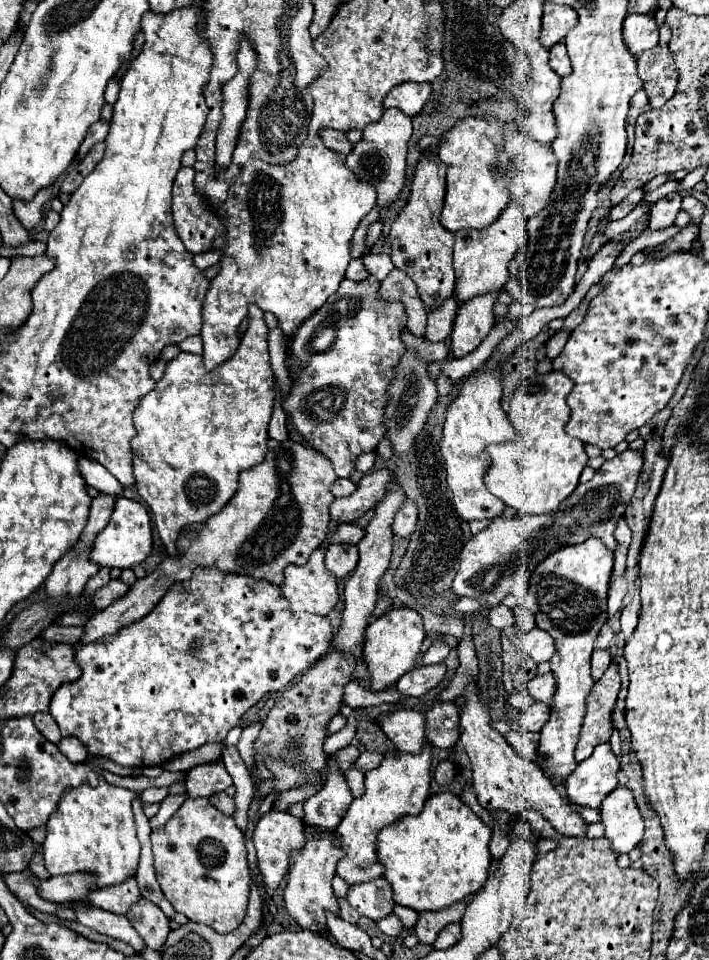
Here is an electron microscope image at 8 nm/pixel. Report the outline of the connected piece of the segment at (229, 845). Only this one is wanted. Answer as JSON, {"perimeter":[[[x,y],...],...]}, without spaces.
{"perimeter":[[[188,797],[170,821],[152,833],[152,853],[156,879],[174,909],[218,933],[230,933],[242,923],[250,875],[244,835],[230,815],[218,811],[206,797]]]}

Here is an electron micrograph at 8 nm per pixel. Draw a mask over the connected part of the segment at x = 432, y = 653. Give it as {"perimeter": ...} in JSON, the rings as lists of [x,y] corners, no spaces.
{"perimeter":[[[438,641],[438,643],[434,643],[434,645],[424,653],[422,663],[424,663],[424,665],[436,665],[436,663],[442,663],[442,661],[448,657],[448,651],[450,651],[450,647],[448,647],[446,643]]]}

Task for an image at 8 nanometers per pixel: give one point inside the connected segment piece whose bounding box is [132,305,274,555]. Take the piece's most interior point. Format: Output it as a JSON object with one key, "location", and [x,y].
{"location":[196,430]}

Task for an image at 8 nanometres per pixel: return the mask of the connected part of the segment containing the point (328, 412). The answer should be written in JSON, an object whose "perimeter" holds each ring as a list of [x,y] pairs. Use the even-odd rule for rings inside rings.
{"perimeter":[[[368,277],[364,281],[344,279],[338,291],[332,293],[318,311],[314,311],[306,321],[300,323],[294,339],[290,341],[288,367],[298,367],[300,363],[304,363],[306,367],[302,367],[300,373],[298,369],[290,373],[290,391],[282,401],[282,407],[290,407],[288,425],[296,429],[308,445],[330,457],[338,477],[350,477],[350,473],[356,471],[358,457],[362,453],[376,451],[376,445],[384,437],[382,409],[386,405],[386,385],[390,383],[390,369],[404,349],[404,343],[400,341],[400,329],[406,323],[404,305],[378,299],[378,287],[380,281],[376,281],[374,277]],[[326,327],[334,327],[334,339],[326,349],[318,349],[314,341]]]}

